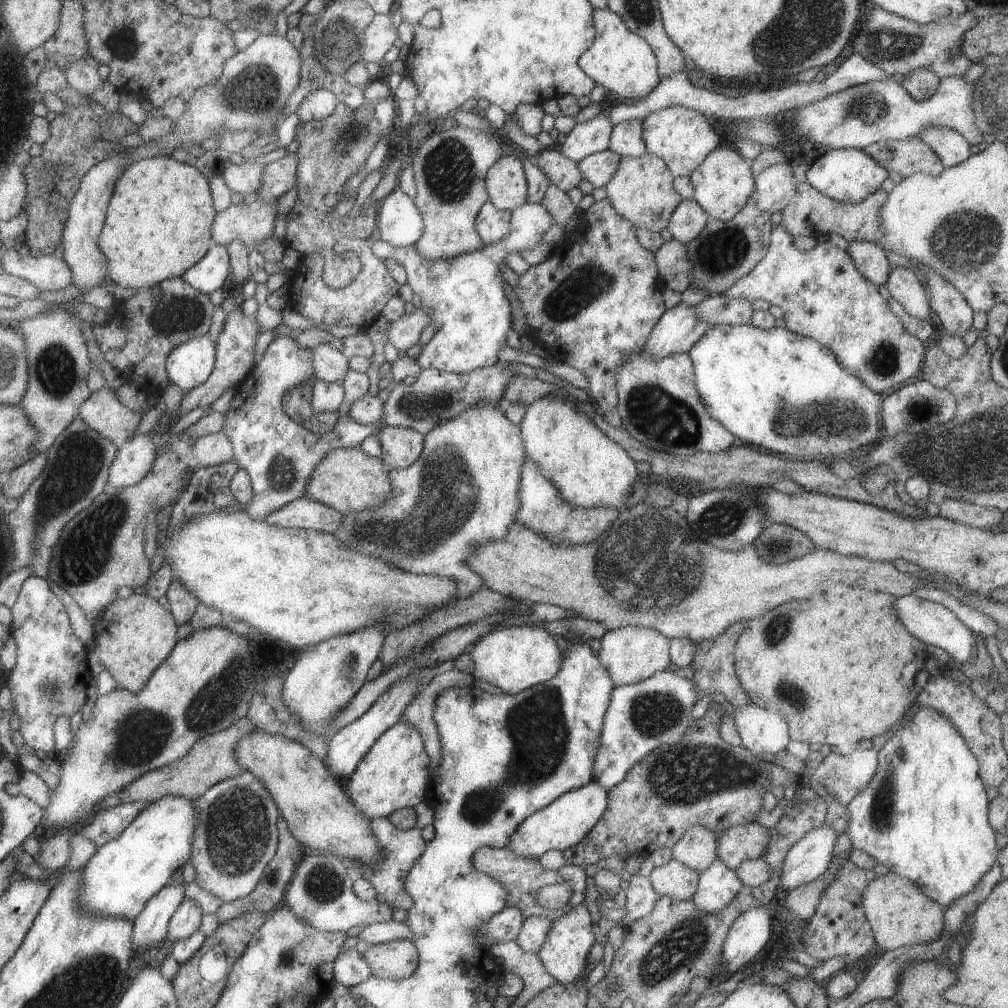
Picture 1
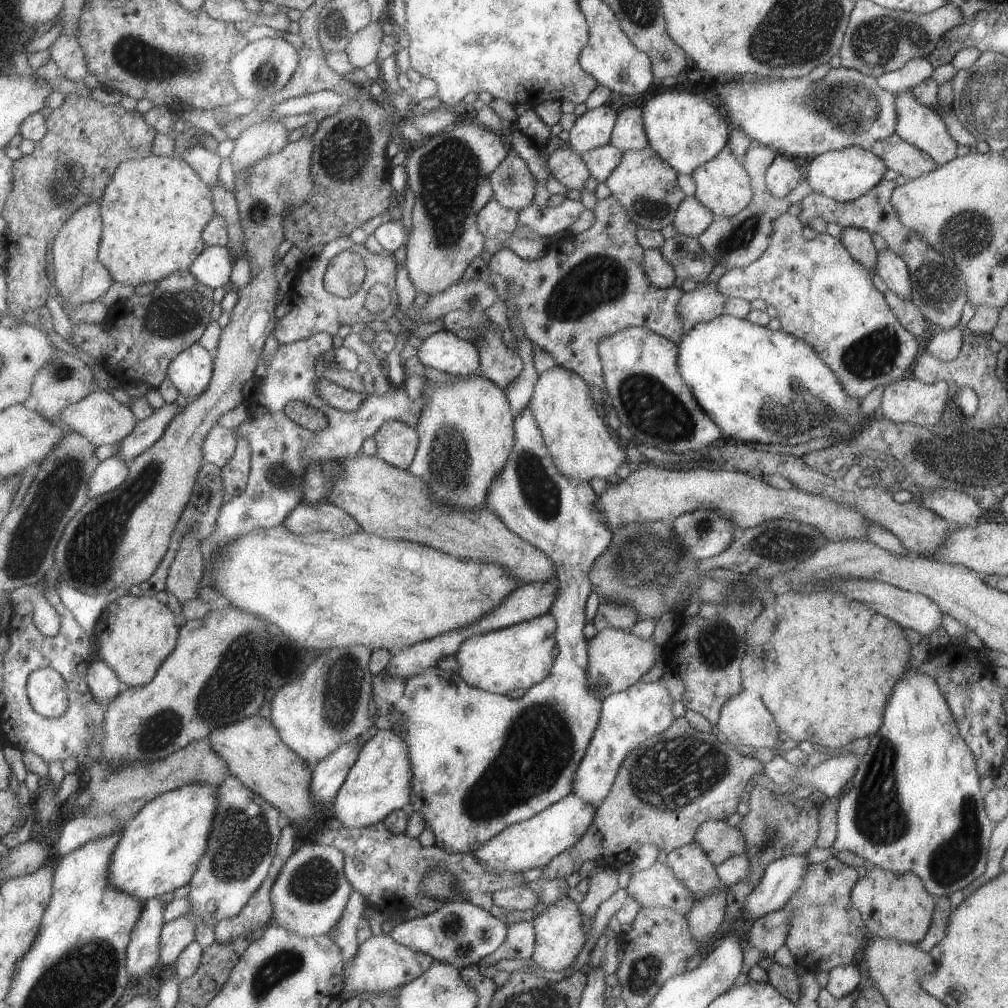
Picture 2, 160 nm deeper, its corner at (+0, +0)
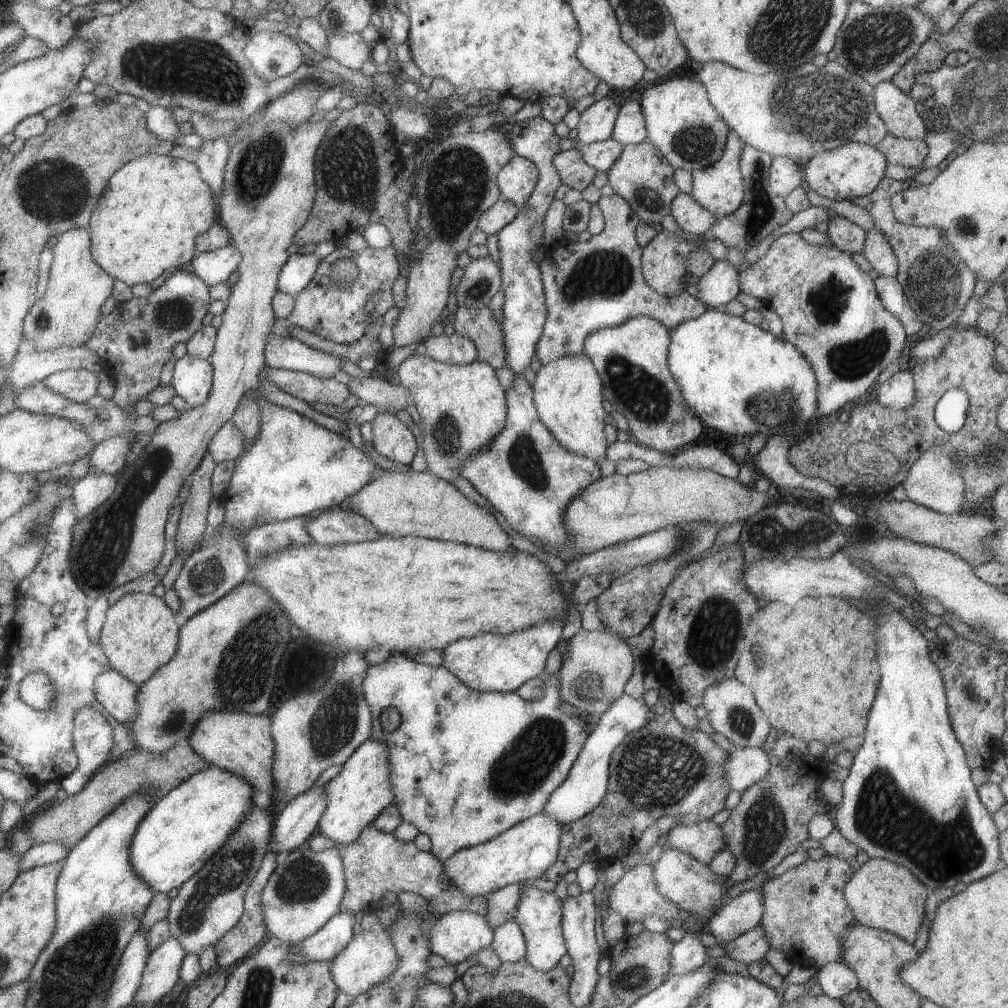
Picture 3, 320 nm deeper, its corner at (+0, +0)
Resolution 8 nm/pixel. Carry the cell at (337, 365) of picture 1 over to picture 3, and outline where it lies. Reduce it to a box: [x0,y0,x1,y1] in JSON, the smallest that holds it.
[334,372,409,413]

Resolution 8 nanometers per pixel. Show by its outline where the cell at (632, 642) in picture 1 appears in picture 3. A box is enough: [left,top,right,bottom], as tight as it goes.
[557,629,635,715]

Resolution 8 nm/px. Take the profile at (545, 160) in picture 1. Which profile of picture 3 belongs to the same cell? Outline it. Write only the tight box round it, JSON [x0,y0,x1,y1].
[551,149,596,191]

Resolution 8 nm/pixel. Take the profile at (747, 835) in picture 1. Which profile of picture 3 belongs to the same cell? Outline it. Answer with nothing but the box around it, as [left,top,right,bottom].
[667,820,725,864]

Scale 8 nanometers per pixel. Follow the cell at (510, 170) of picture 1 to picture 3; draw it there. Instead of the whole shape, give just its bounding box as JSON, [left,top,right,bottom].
[495,155,537,211]

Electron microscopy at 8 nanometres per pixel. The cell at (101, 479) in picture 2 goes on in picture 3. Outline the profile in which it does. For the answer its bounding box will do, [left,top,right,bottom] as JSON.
[71,474,118,517]

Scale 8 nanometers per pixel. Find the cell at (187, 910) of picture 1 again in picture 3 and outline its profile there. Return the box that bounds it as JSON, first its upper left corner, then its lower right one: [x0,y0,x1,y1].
[133,935,185,1006]

